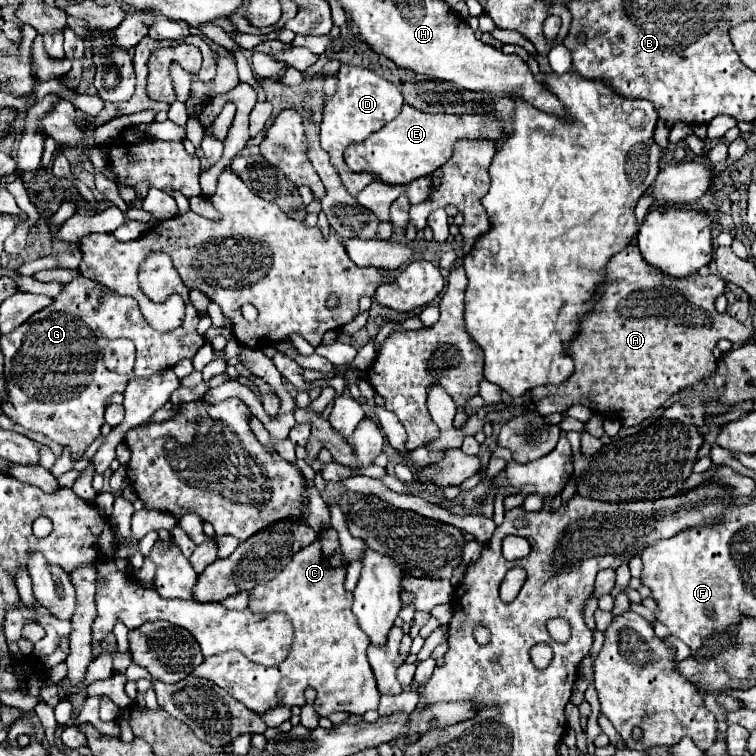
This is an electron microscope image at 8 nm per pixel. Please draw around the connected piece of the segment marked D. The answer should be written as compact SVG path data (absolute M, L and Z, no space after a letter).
M342 65L338 73L338 91L332 95L324 107L324 119L322 119L322 131L320 131L320 145L330 155L330 163L334 165L336 173L340 175L346 191L356 197L366 185L370 185L376 177L372 171L350 171L350 167L344 163L344 151L354 145L362 143L370 137L370 133L382 129L388 121L398 117L402 109L402 93L398 87L380 75L376 75L370 69L362 69L356 65Z

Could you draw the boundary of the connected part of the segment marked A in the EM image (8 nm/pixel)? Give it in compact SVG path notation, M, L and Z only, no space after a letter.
M628 245L626 249L622 249L620 253L616 253L616 255L612 257L612 261L606 265L604 273L608 275L608 279L598 287L598 293L600 293L600 295L598 295L598 299L594 301L594 309L584 315L584 319L582 319L582 333L580 333L580 335L572 341L572 345L570 345L570 355L572 355L572 359L574 359L574 363L576 363L574 375L572 375L564 385L550 385L550 387L546 385L546 387L536 387L536 389L532 389L532 401L534 401L534 405L536 405L536 409L538 409L540 415L550 415L550 413L556 413L556 411L558 411L558 413L566 413L566 409L572 407L572 405L584 405L584 407L588 407L594 415L616 417L616 419L622 423L622 427L640 425L644 419L652 417L656 409L664 407L664 405L670 401L672 395L676 395L676 393L682 391L684 387L694 387L694 385L702 383L704 379L708 379L708 377L712 375L712 371L716 369L716 357L712 355L712 349L716 347L716 343L718 343L720 339L730 339L734 345L742 345L742 343L748 343L748 341L752 339L752 329L750 329L748 325L736 321L736 319L730 317L728 313L718 313L718 311L716 311L714 301L718 299L718 295L724 293L724 281L722 281L718 275L714 275L714 273L708 273L708 275L694 273L694 275L688 275L688 277L682 277L682 279L670 277L670 275L666 275L666 273L654 269L652 265L648 265L648 263L644 261L644 257L640 255L638 247L634 247L634 245Z

